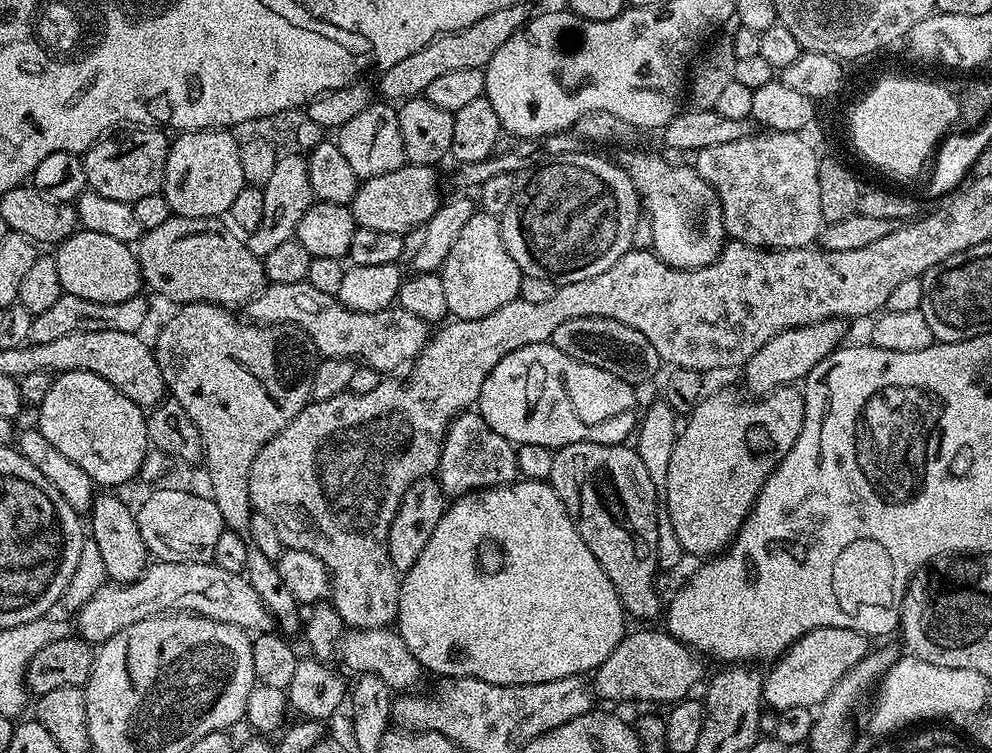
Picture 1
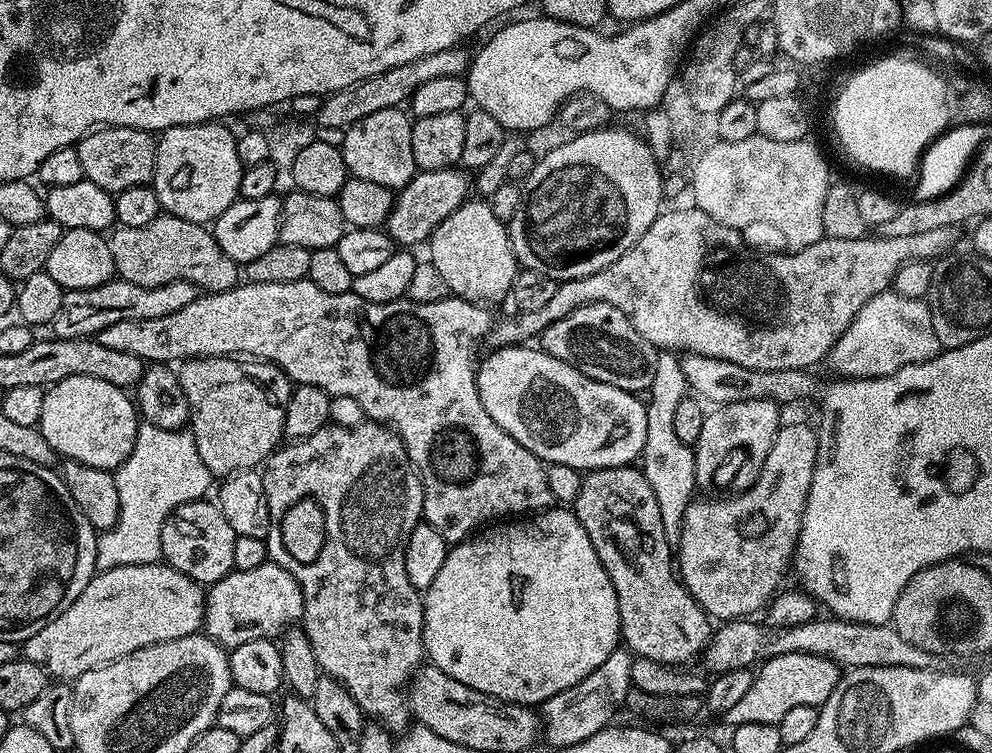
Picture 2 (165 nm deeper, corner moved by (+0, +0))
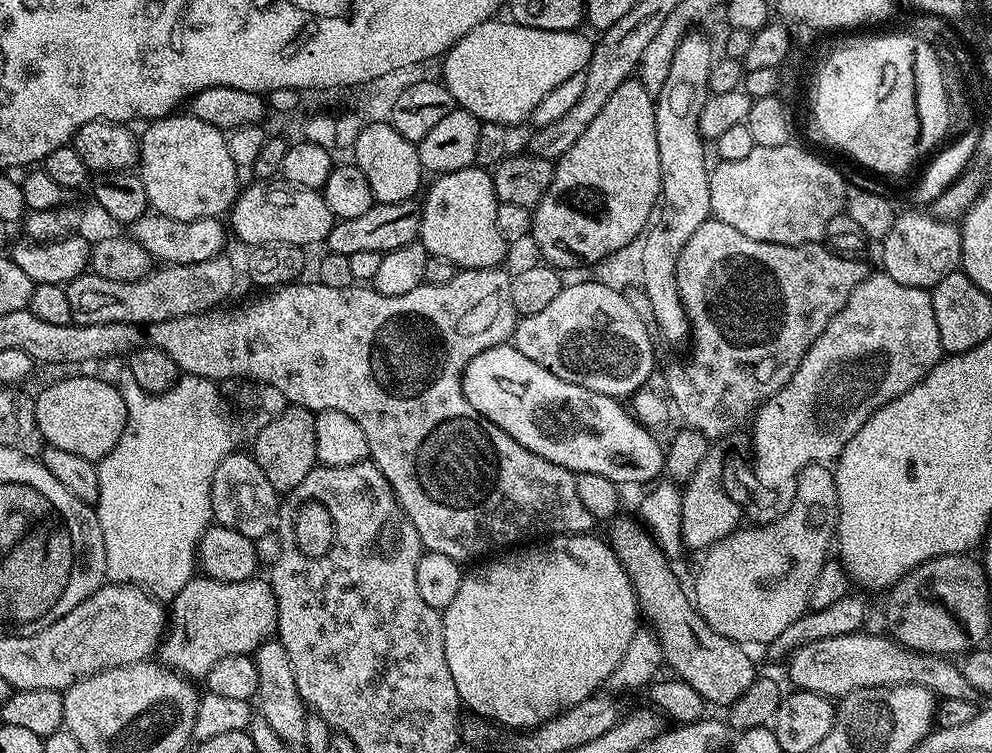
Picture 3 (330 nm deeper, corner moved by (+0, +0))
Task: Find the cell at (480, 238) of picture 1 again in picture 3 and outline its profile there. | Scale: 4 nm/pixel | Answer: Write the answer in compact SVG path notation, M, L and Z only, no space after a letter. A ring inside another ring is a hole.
M479 166L437 175L423 193L420 204L420 235L418 243L429 256L446 258L457 269L498 268L505 262L509 241L498 230L496 191L491 171Z

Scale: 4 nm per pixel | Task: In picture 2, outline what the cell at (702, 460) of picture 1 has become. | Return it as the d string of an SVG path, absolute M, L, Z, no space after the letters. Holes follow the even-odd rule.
M785 423L776 431L770 454L766 454L766 462L754 486L729 495L729 500L693 499L680 527L678 575L709 617L720 622L755 617L755 612L759 608L760 611L767 609L773 597L781 591L780 583L787 572L789 575L796 554L796 540L800 537L800 526L804 523L804 507L821 456L820 440L810 425Z

